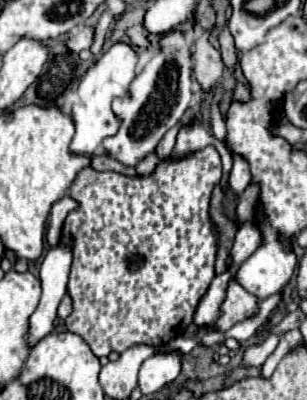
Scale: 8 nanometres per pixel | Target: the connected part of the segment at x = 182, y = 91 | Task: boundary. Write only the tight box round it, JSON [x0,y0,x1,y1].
[102,29,192,167]

